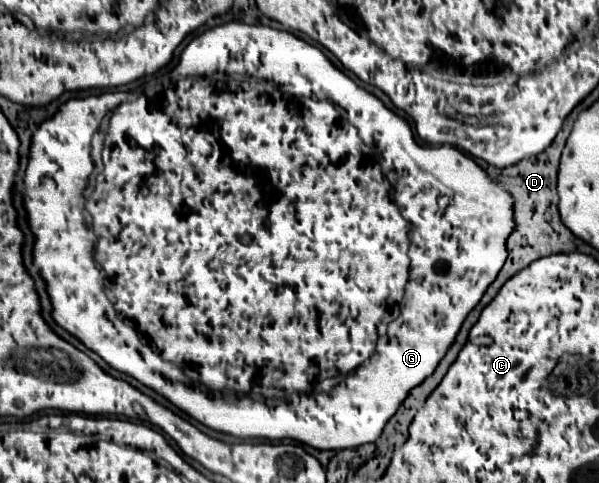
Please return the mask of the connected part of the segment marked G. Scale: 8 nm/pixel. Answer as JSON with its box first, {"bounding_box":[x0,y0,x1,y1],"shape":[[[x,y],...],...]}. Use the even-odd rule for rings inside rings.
{"bounding_box":[24,21,512,451],"shape":[[[230,21],[230,23],[224,23],[224,25],[218,25],[218,27],[214,27],[214,29],[208,29],[208,31],[206,31],[206,33],[202,33],[202,35],[200,35],[200,37],[196,37],[196,39],[192,39],[192,41],[190,41],[190,43],[188,43],[188,45],[186,45],[186,49],[184,49],[184,51],[182,51],[182,55],[180,55],[180,63],[178,63],[178,65],[176,65],[176,69],[174,69],[174,73],[172,73],[172,85],[170,85],[170,87],[168,87],[168,89],[162,89],[162,91],[156,91],[156,93],[148,93],[148,95],[144,95],[144,97],[138,97],[138,99],[136,99],[136,101],[132,101],[132,99],[134,99],[134,95],[132,95],[132,93],[124,93],[124,91],[106,91],[106,92],[104,92],[104,93],[102,93],[102,94],[93,94],[93,95],[92,95],[92,97],[84,97],[84,99],[70,99],[70,101],[68,101],[68,103],[64,103],[64,105],[62,105],[62,107],[60,107],[60,111],[58,111],[58,113],[56,113],[56,115],[54,115],[54,117],[52,117],[52,119],[48,119],[48,121],[44,121],[44,123],[42,123],[42,125],[40,125],[40,127],[38,127],[38,129],[36,129],[36,133],[34,133],[34,137],[32,137],[32,147],[30,147],[30,161],[28,161],[28,167],[26,167],[26,175],[24,175],[24,195],[26,195],[26,199],[24,199],[24,205],[26,205],[26,211],[28,211],[28,223],[30,223],[30,227],[32,227],[32,231],[34,231],[34,235],[36,235],[36,245],[34,245],[34,261],[36,261],[36,265],[38,265],[38,267],[40,267],[40,273],[42,273],[42,277],[44,277],[44,279],[46,279],[46,283],[48,283],[48,295],[50,295],[50,299],[52,299],[52,307],[54,307],[54,313],[52,313],[52,317],[54,317],[54,321],[56,321],[56,323],[58,323],[58,325],[62,325],[62,327],[64,327],[64,329],[66,329],[66,331],[68,331],[68,333],[72,333],[72,335],[76,335],[76,337],[78,337],[78,339],[80,339],[80,341],[82,341],[82,343],[84,343],[84,345],[86,345],[86,347],[88,347],[88,349],[92,349],[92,351],[96,351],[96,353],[98,353],[98,355],[100,355],[100,357],[102,357],[102,359],[104,359],[104,361],[106,361],[106,363],[108,363],[108,365],[112,365],[112,367],[114,367],[114,369],[118,369],[118,371],[122,371],[122,373],[128,373],[128,375],[132,375],[132,377],[134,377],[134,379],[138,379],[138,381],[140,381],[140,383],[144,383],[144,385],[148,385],[148,387],[152,387],[152,389],[154,389],[154,391],[156,391],[156,393],[160,393],[160,395],[164,395],[164,397],[166,397],[166,399],[170,399],[170,401],[172,401],[172,403],[174,403],[174,405],[176,405],[176,407],[178,407],[178,409],[182,409],[182,411],[186,411],[186,413],[188,413],[188,415],[190,415],[190,417],[194,417],[194,419],[196,419],[196,421],[200,421],[200,423],[202,423],[202,425],[206,425],[206,427],[210,427],[210,429],[214,429],[214,431],[222,431],[222,433],[228,433],[228,435],[234,435],[234,437],[242,437],[242,439],[256,439],[256,437],[262,437],[262,439],[280,439],[280,437],[282,437],[282,439],[300,439],[300,441],[302,441],[302,443],[304,443],[304,445],[310,445],[310,447],[314,447],[314,449],[334,449],[334,451],[340,451],[340,449],[346,449],[346,448],[354,448],[354,447],[358,447],[358,446],[360,446],[360,445],[363,445],[363,444],[365,444],[365,443],[368,443],[368,442],[375,442],[375,441],[376,441],[376,439],[378,439],[378,437],[379,437],[379,436],[380,436],[380,434],[381,434],[381,433],[382,433],[382,429],[384,429],[384,425],[386,425],[386,421],[388,421],[388,419],[390,419],[390,417],[392,417],[392,415],[394,415],[394,413],[396,413],[396,409],[398,409],[398,407],[400,407],[400,403],[402,403],[402,401],[404,401],[404,399],[406,399],[406,395],[408,395],[408,391],[410,391],[410,389],[412,389],[412,387],[416,387],[416,385],[420,385],[420,383],[422,383],[422,381],[424,381],[424,379],[426,379],[426,377],[428,377],[428,375],[430,375],[430,373],[432,373],[432,371],[434,371],[434,369],[436,369],[436,365],[438,365],[438,361],[440,361],[440,359],[442,359],[442,357],[444,357],[444,353],[446,353],[446,351],[448,351],[448,347],[450,347],[450,345],[452,345],[452,343],[454,343],[454,339],[456,339],[456,333],[458,333],[458,331],[460,331],[460,325],[462,325],[462,323],[464,323],[464,319],[466,319],[466,315],[468,315],[468,313],[470,313],[470,311],[472,311],[472,309],[474,309],[474,307],[476,307],[476,303],[478,303],[478,301],[480,301],[480,299],[482,299],[482,295],[484,295],[484,291],[486,291],[486,289],[488,289],[488,285],[490,285],[490,283],[492,283],[492,281],[494,281],[494,279],[496,279],[496,275],[498,275],[498,271],[500,271],[500,269],[502,269],[502,265],[504,265],[504,261],[506,261],[506,249],[504,249],[504,245],[506,245],[506,239],[508,239],[508,233],[512,233],[512,197],[510,197],[510,195],[508,195],[508,193],[506,193],[506,191],[504,191],[504,189],[500,189],[500,185],[496,185],[496,183],[494,183],[494,181],[492,181],[492,179],[490,179],[490,177],[488,177],[488,175],[486,175],[486,173],[484,173],[484,169],[480,169],[480,167],[478,167],[478,165],[476,165],[476,163],[474,163],[474,161],[472,161],[472,159],[470,159],[470,157],[466,157],[466,155],[464,155],[464,153],[462,153],[462,151],[458,151],[458,149],[454,149],[454,147],[422,147],[422,145],[418,145],[418,143],[416,143],[416,141],[414,141],[414,137],[412,137],[412,129],[410,129],[410,123],[408,123],[408,121],[406,121],[406,119],[404,119],[404,117],[400,117],[400,115],[396,115],[396,113],[394,113],[394,111],[390,111],[390,109],[388,109],[388,107],[386,107],[386,105],[382,105],[382,101],[380,101],[380,99],[378,99],[378,97],[374,97],[374,95],[370,95],[370,93],[368,93],[368,91],[364,91],[364,89],[362,89],[362,87],[358,87],[358,85],[356,85],[356,83],[354,83],[354,81],[352,81],[352,79],[350,79],[350,77],[348,77],[348,75],[344,75],[344,73],[342,73],[342,71],[338,71],[338,69],[336,69],[336,67],[334,67],[334,65],[332,65],[332,63],[330,63],[330,61],[328,61],[328,59],[326,59],[326,55],[324,55],[324,53],[322,53],[322,51],[320,51],[320,49],[318,49],[318,47],[314,47],[314,45],[310,45],[310,43],[306,43],[306,41],[304,41],[304,39],[300,39],[300,37],[296,37],[296,35],[292,35],[292,33],[288,33],[288,31],[278,31],[278,29],[272,29],[272,27],[264,27],[264,25],[246,25],[246,23],[236,23],[236,21]],[[336,105],[338,105],[338,107],[342,107],[342,109],[344,109],[344,111],[346,111],[346,115],[348,115],[348,119],[350,119],[350,121],[348,121],[348,123],[350,123],[350,125],[344,125],[344,123],[342,123],[342,121],[340,121],[340,115],[338,115],[338,111],[336,111]],[[112,107],[118,107],[118,109],[116,109],[116,111],[114,111],[114,115],[112,115],[112,119],[110,119],[110,133],[108,133],[108,137],[106,137],[106,145],[104,145],[104,151],[102,151],[102,161],[104,161],[104,171],[102,171],[102,173],[100,173],[100,175],[98,175],[98,179],[96,179],[96,189],[94,189],[94,193],[92,193],[92,197],[90,197],[90,199],[88,199],[88,213],[90,213],[90,215],[92,215],[92,231],[94,231],[94,233],[96,233],[96,235],[94,235],[94,233],[92,233],[92,231],[90,231],[90,229],[88,229],[88,225],[86,225],[86,219],[84,219],[84,203],[86,203],[86,195],[84,195],[84,185],[88,185],[88,183],[90,183],[90,177],[92,177],[92,175],[96,175],[96,163],[94,163],[94,161],[92,161],[92,155],[90,155],[90,149],[92,149],[92,135],[94,135],[94,131],[96,131],[96,127],[100,127],[100,123],[102,123],[102,119],[104,119],[104,117],[106,117],[106,115],[108,115],[108,111],[110,111],[110,109],[112,109]],[[358,133],[359,133],[359,136],[360,136],[360,137],[361,137],[361,138],[362,138],[362,140],[363,140],[363,141],[364,141],[364,143],[368,143],[368,142],[370,142],[370,143],[373,143],[373,144],[374,144],[374,145],[375,145],[375,149],[376,149],[376,151],[378,151],[378,153],[380,153],[380,155],[382,155],[382,157],[384,157],[384,160],[380,160],[380,165],[378,165],[378,163],[376,163],[376,159],[374,159],[374,151],[370,151],[370,147],[366,147],[366,145],[364,145],[364,143],[362,143],[362,141],[360,141],[360,137],[358,137]],[[96,261],[98,261],[98,265],[100,265],[100,267],[102,267],[102,269],[104,269],[104,271],[106,271],[106,277],[108,277],[108,281],[110,281],[110,283],[112,283],[112,289],[110,289],[110,293],[112,293],[112,295],[110,295],[110,300],[109,300],[109,299],[108,299],[108,297],[107,297],[107,295],[106,295],[106,286],[105,286],[105,284],[107,284],[107,281],[106,281],[106,280],[105,280],[105,279],[104,279],[104,277],[96,277]],[[110,301],[112,301],[112,303],[114,303],[114,307],[116,307],[116,309],[118,309],[118,311],[126,311],[126,315],[128,315],[128,317],[130,317],[130,319],[132,319],[132,321],[134,321],[134,325],[136,325],[136,329],[138,329],[138,333],[140,333],[140,335],[142,335],[142,337],[146,337],[146,341],[148,341],[148,343],[150,343],[150,345],[152,345],[152,347],[154,347],[154,349],[156,349],[156,351],[160,351],[160,353],[162,353],[162,355],[164,355],[164,357],[166,357],[166,359],[170,359],[170,361],[176,361],[176,363],[180,363],[180,365],[188,365],[188,367],[190,367],[190,369],[188,369],[188,371],[186,371],[186,375],[188,375],[188,377],[190,377],[190,381],[192,381],[192,383],[196,383],[196,385],[192,385],[192,383],[178,383],[178,381],[170,381],[170,379],[166,379],[166,377],[164,377],[164,375],[162,375],[162,373],[158,373],[158,371],[156,371],[156,369],[152,369],[152,367],[148,367],[148,369],[144,369],[144,371],[142,371],[142,369],[140,369],[140,353],[138,353],[138,351],[136,351],[136,349],[134,349],[134,347],[130,347],[130,345],[128,345],[128,343],[126,343],[126,341],[122,341],[122,339],[120,339],[120,335],[118,335],[118,331],[116,331],[116,327],[114,327],[114,325],[112,325],[112,321],[110,321],[110,319],[108,319],[108,315],[106,315],[106,311],[104,311],[104,309],[105,309],[105,308],[106,308],[106,307],[107,307],[107,306],[108,306],[108,304],[109,304],[109,303],[111,303],[111,302],[110,302]],[[322,369],[328,369],[328,371],[330,371],[330,375],[334,375],[334,371],[338,371],[338,373],[340,373],[340,375],[344,375],[344,379],[342,379],[342,381],[340,381],[340,385],[336,385],[336,387],[332,387],[332,391],[330,391],[330,393],[324,393],[324,391],[314,391],[314,385],[316,385],[316,381],[320,381],[320,379],[324,379],[324,377],[326,377],[326,375],[328,375],[328,373],[326,373],[326,371],[322,371]],[[278,391],[280,391],[280,393],[282,393],[282,401],[280,401],[280,403],[278,403],[278,405],[268,405],[268,403],[266,403],[266,399],[270,399],[270,397],[272,397],[272,395],[278,395]]]}

